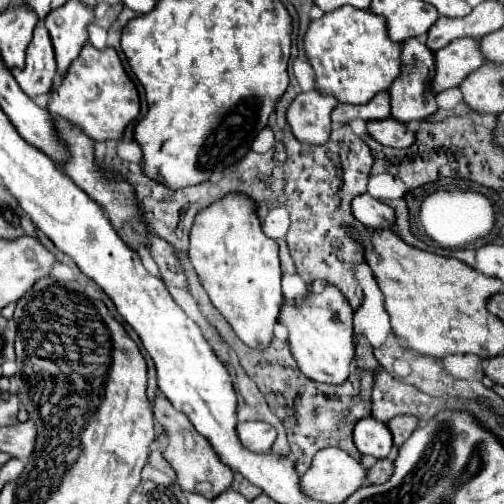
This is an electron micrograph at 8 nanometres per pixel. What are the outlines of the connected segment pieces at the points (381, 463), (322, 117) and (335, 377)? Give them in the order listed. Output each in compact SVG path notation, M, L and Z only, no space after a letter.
M384 458L384 460L378 460L372 468L370 468L370 472L368 472L368 482L370 484L382 484L382 482L386 482L390 476L392 476L392 472L394 472L394 458Z
M316 90L298 94L286 112L294 136L304 144L326 144L330 138L330 112L334 106L334 96L324 96Z
M326 284L318 294L308 292L298 306L282 306L280 324L290 332L290 348L302 370L310 380L324 384L342 384L350 374L350 362L354 358L352 344L352 308L338 288Z

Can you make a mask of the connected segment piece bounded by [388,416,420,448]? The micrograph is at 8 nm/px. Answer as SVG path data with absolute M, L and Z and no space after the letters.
M398 416L394 418L388 428L394 436L394 446L402 446L402 442L406 442L406 438L410 438L410 434L420 426L420 422L414 416Z

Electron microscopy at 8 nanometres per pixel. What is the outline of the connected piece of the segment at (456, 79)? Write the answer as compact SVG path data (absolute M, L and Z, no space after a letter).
M460 38L458 42L450 42L446 48L436 52L436 76L432 78L434 94L440 94L440 92L444 92L448 88L458 86L470 72L474 72L482 64L484 64L484 58L482 58L482 52L478 50L478 40L474 40L474 38Z

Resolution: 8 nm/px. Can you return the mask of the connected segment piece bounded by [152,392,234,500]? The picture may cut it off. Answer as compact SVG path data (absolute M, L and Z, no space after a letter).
M158 392L158 398L154 402L154 418L164 426L166 430L166 436L168 436L168 448L164 450L164 458L170 462L170 466L176 470L178 474L178 486L186 492L200 492L204 498L212 500L216 498L218 494L230 490L230 482L232 482L232 470L226 468L218 454L214 452L214 448L210 446L210 442L198 434L192 426L192 422L178 410L174 410L174 406L164 398L160 396Z

